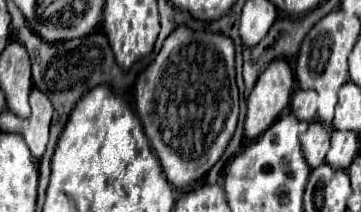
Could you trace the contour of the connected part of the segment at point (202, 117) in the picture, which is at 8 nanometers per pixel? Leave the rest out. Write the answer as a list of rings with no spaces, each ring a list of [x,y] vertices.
[[[178,25],[156,59],[136,79],[136,115],[156,151],[164,175],[176,189],[202,179],[222,157],[238,121],[236,49],[222,33],[196,33]]]

